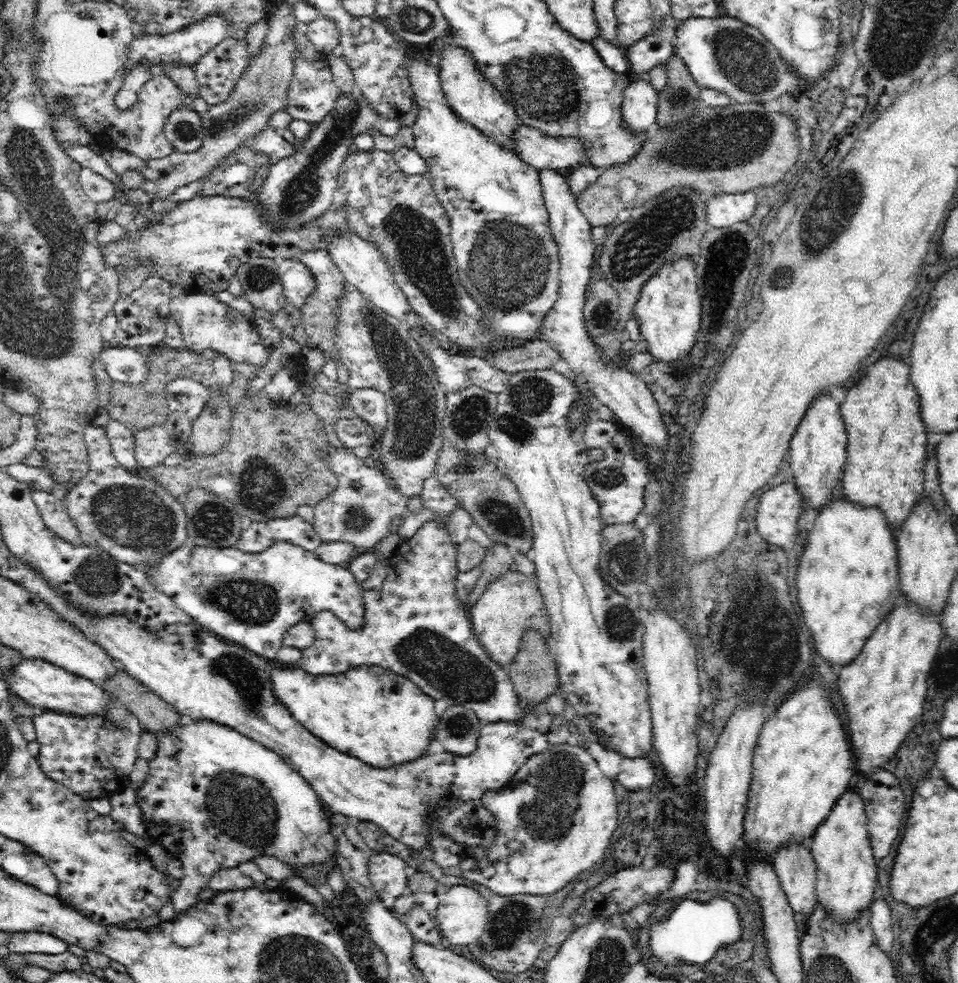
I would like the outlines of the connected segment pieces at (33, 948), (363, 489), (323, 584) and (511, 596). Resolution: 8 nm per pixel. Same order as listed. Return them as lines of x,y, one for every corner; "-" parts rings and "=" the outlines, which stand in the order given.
14,932
8,944
10,952
18,954
60,954
67,950
69,944
57,936
45,932
=
330,445
328,454
320,458
321,466
328,466
336,475
337,487
326,498
318,499
312,506
314,522
322,542
342,541
354,545
354,548
366,548
373,552
373,548
390,535
390,524
403,516
407,517
408,500
393,484
386,472
377,465
368,467
364,460
356,456
352,449
336,448
=
191,543
184,544
181,547
176,548
170,552
169,555
164,555
158,562
157,565
150,565
144,568
145,573
149,581
155,585
155,587
164,594
167,594
175,603
176,606
182,609
186,614
189,614
196,624
202,624
204,629
208,628
212,630
213,634
221,637
229,642
238,642
238,645
242,644
248,650
252,650
257,655
274,658
278,654
278,650
282,648
282,638
286,634
286,631
290,627
294,626
297,622
311,622
317,612
321,610
331,610
341,621
345,624
346,628
355,630
362,626
364,621
364,603
363,594
365,590
360,586
361,582
356,580
352,575
351,569
342,568
342,566
329,563
320,559
316,556
315,552
307,551
305,548
298,546
294,543
274,543
271,547
266,548
262,552
252,552
252,554
244,554
242,550
236,550
236,548
210,548
205,546
196,546
=
516,569
506,570
498,576
478,598
468,613
473,633
494,662
506,668
515,657
522,635
528,629
540,631
540,635
551,645
550,617
542,593
534,576
526,576

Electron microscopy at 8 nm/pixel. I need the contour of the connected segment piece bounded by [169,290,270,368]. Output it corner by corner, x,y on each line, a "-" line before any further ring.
180,290
176,291
169,304
169,315
172,315
172,319
178,322
184,341
184,348
192,349
197,353
206,350
206,348
211,348
217,353
226,355
230,360
234,360
234,362
258,365
258,368
264,366
268,360
270,352
265,351
262,343
260,343
260,337
254,322
246,319
239,311
222,303
214,293
194,294
183,293

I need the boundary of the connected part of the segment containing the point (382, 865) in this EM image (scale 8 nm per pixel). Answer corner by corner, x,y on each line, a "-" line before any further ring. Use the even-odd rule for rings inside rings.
388,852
374,853
368,865
368,879
376,893
387,892
396,898
408,886
410,869
407,863

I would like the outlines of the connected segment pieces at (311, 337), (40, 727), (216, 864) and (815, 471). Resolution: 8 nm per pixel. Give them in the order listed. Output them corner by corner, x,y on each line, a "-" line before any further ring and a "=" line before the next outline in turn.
326,249
304,252
298,257
298,260
310,268
317,285
301,309
302,321
306,327
307,345
320,349
328,357
334,357
333,336
335,335
335,326
338,324
338,314
340,314
340,300
342,300
343,292
347,289
346,281
=
112,698
112,701
109,702
109,707
107,708
105,714
106,716
104,716
104,718
101,718
101,716
75,716
74,714
70,713
43,709
41,711
36,710
34,716
32,717
37,737
36,742
40,744
40,754
38,754
36,760
40,764
42,771
44,771
44,774
48,776
48,779
56,783
61,783
62,785
66,786
71,792
78,794
85,800
98,799
101,796
108,799
116,794
116,792
122,792
122,790
124,790
128,786
128,775
132,770
133,764
139,758
137,754
139,749
139,740
146,732
144,729
142,729
139,719
134,714
130,713
124,705
114,700
114,698
=
208,720
195,721
192,724
178,724
174,731
162,732
162,734
155,734
154,736
156,736
158,752
152,760
148,761
148,778
146,778
146,784
136,791
136,797
137,805
142,811
142,820
148,833
148,840
152,843
161,844
170,856
178,858
182,863
184,876
180,879
180,885
171,894
176,914
184,913
186,909
199,902
197,894
209,885
209,880
215,872
222,870
222,868
238,867
243,863
254,861
256,857
270,856
294,866
322,865
330,860
334,863
337,856
336,836
330,832
332,825
330,825
330,818
324,812
322,800
310,787
310,784
304,780
303,776
276,752
265,748
249,737
243,736
234,728
228,728
=
826,391
820,393
806,410
790,439
787,459
793,470
796,488
802,495
804,511
811,506
820,510
833,499
832,490
843,477
843,466
847,459
847,432
838,402

